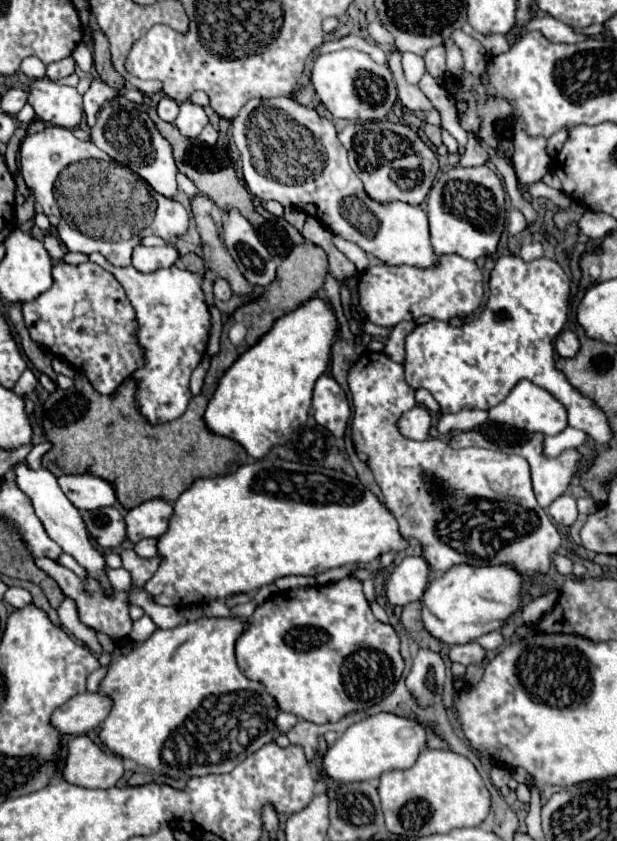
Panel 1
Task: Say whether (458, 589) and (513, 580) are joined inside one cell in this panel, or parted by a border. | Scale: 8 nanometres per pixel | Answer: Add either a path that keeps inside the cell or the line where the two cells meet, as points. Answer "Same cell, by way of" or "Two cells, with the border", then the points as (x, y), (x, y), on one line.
Same cell, by way of (484, 580)

